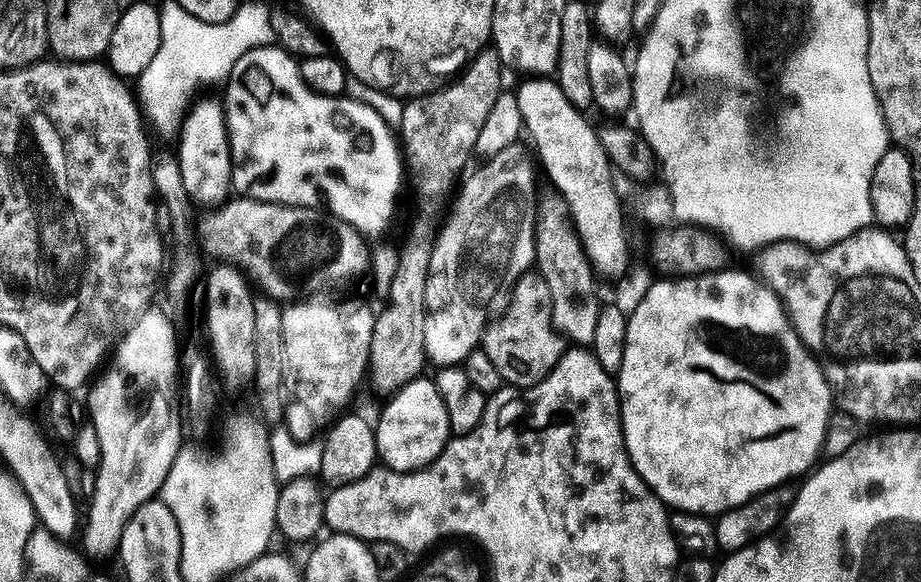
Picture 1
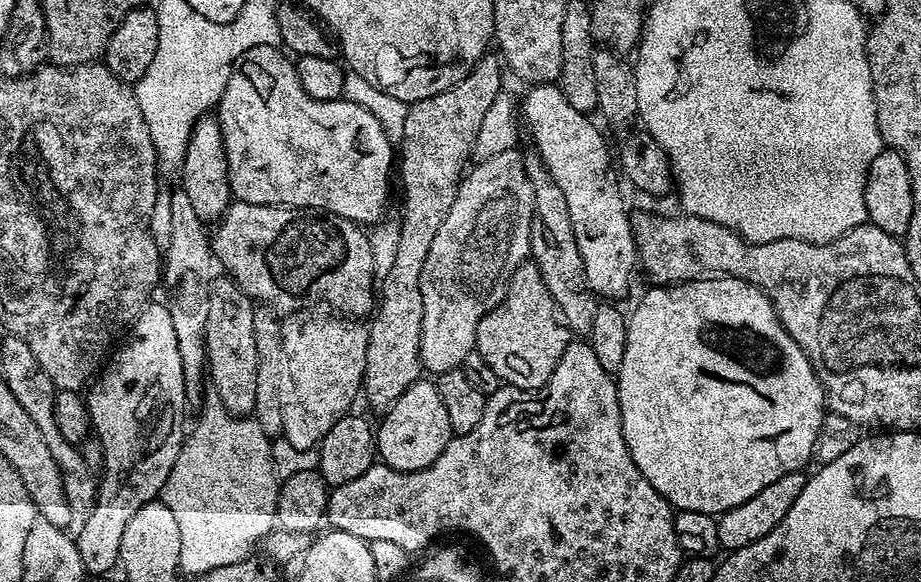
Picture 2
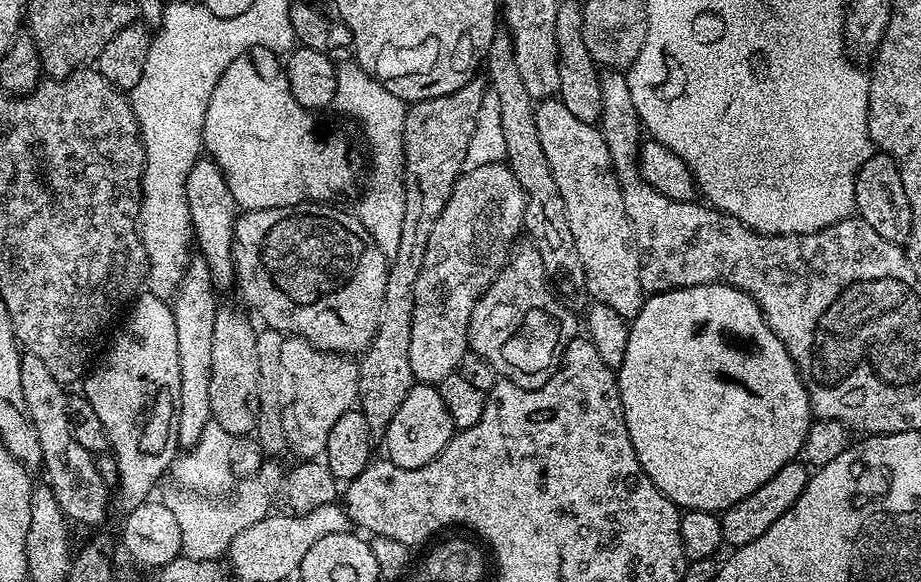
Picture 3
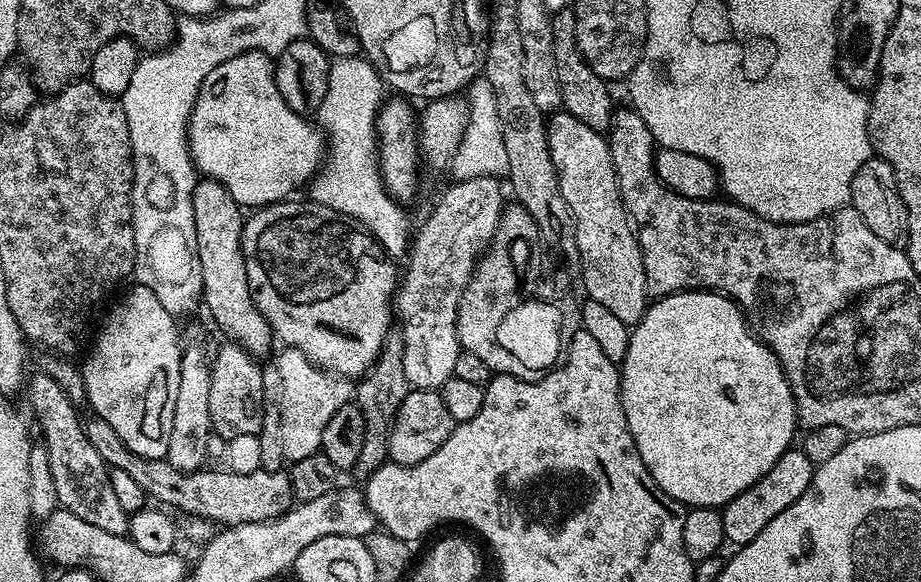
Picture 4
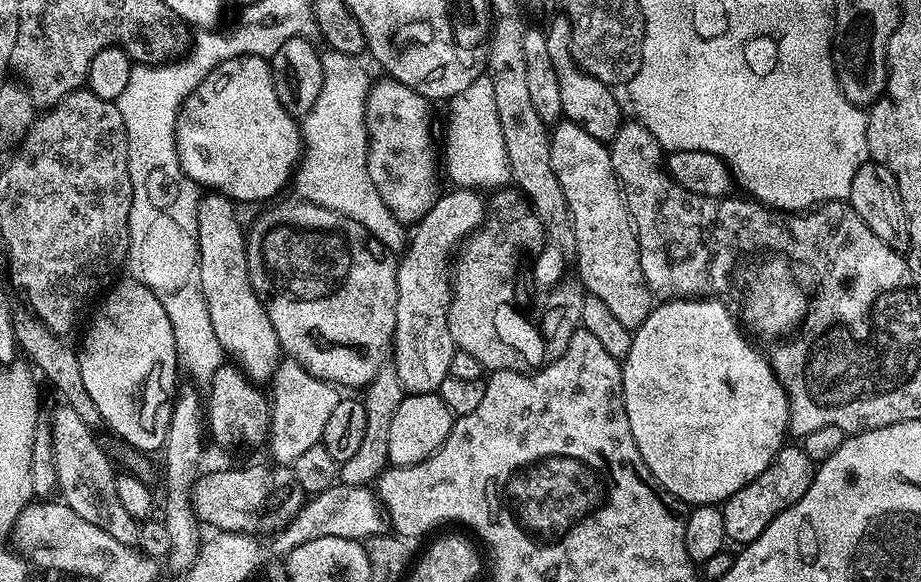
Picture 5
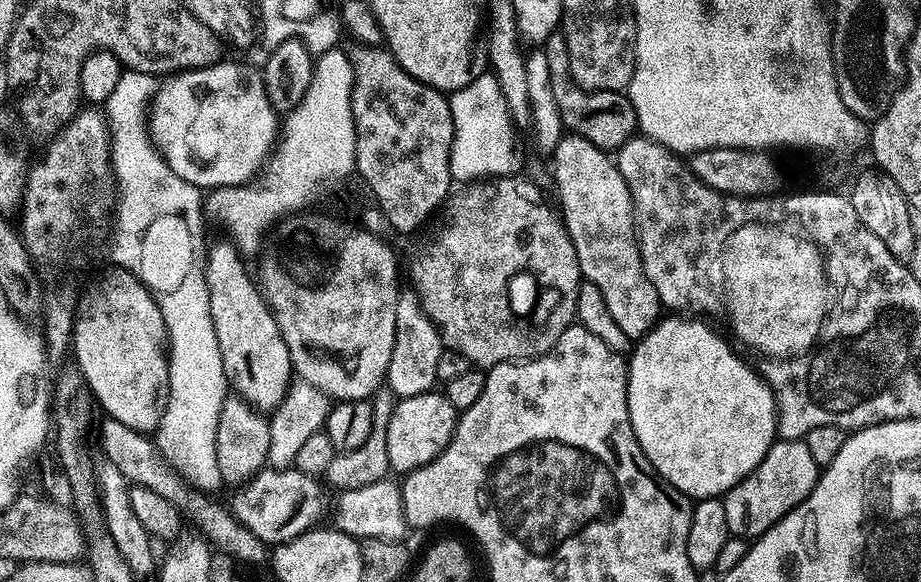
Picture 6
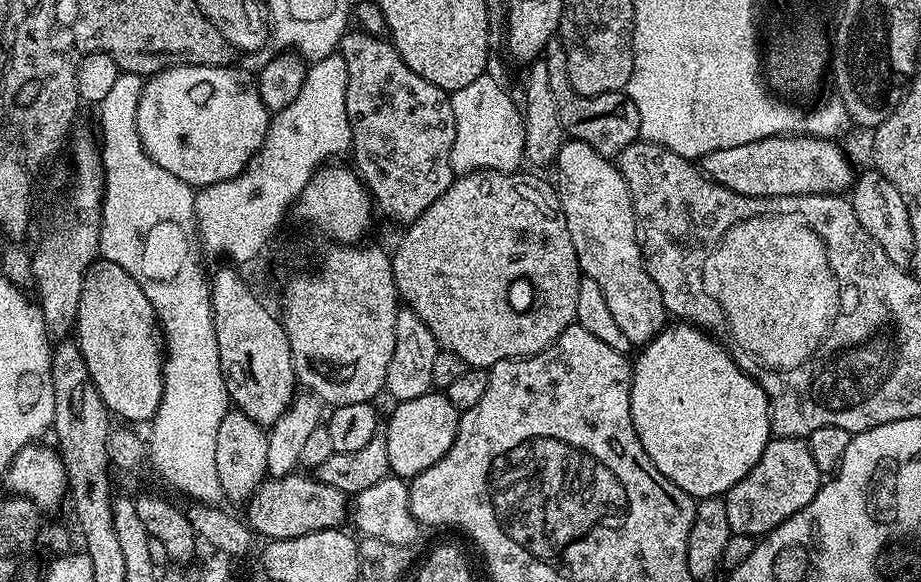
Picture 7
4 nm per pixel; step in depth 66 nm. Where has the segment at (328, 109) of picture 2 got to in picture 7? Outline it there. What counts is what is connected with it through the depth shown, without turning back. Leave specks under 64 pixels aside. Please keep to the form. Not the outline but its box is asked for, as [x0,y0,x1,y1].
[136,64,270,186]

